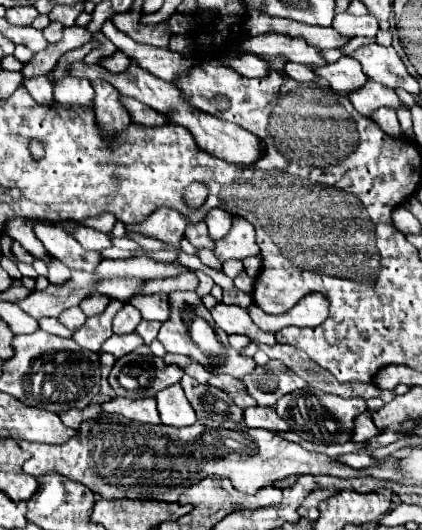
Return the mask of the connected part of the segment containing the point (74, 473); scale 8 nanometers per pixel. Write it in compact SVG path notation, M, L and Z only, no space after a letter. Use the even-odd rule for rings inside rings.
M102 416L98 420L82 422L78 436L70 438L66 444L34 444L18 442L22 450L30 454L30 464L36 470L36 476L48 472L58 472L70 480L76 480L88 486L94 494L114 500L158 500L158 502L178 502L182 492L188 486L194 486L206 476L218 474L228 478L236 490L244 494L256 494L262 486L282 480L290 474L326 474L338 478L362 478L374 476L390 482L400 482L398 468L394 468L394 458L378 462L370 468L350 468L334 458L324 454L308 452L300 444L292 444L282 436L262 430L248 428L242 422L238 424L216 424L212 420L196 420L188 428L170 428L170 426L150 426L150 424L126 424L116 422L116 418ZM196 448L210 448L208 456L196 456Z

